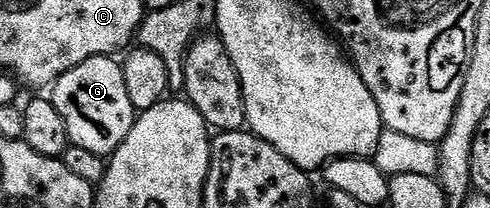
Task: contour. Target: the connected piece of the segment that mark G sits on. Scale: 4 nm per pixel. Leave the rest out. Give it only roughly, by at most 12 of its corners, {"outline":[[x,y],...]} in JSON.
{"outline":[[89,58],[64,72],[52,101],[70,145],[103,156],[136,111],[122,62]]}

